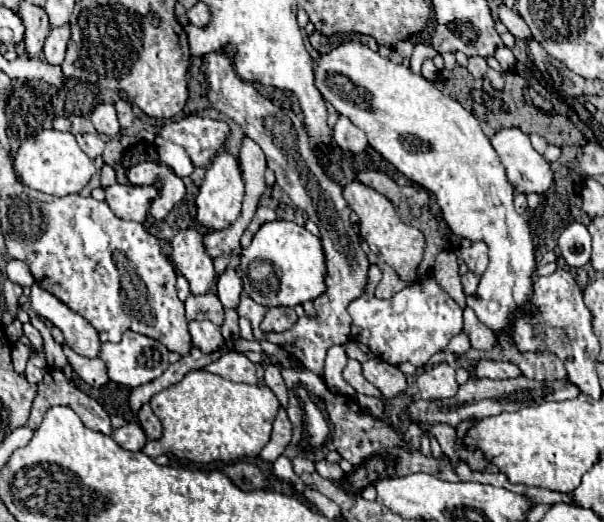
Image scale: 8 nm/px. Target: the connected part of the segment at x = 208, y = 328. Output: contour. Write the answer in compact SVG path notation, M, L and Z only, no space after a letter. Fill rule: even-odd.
M192 321L188 323L188 331L192 337L192 345L206 355L220 351L224 347L224 337L220 333L220 327L210 321Z

